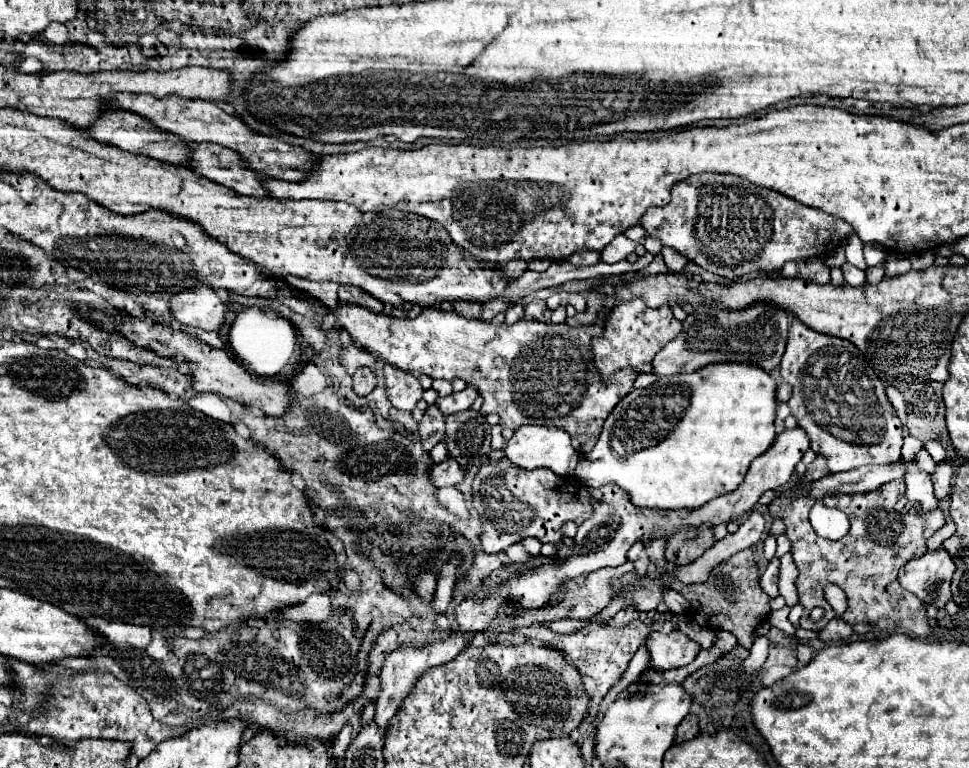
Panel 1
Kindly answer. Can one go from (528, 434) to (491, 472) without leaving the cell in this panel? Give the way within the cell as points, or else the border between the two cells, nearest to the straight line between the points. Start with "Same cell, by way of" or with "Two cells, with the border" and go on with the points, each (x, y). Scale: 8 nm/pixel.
Two cells, with the border (505, 458), (519, 469), (532, 471), (533, 469), (545, 468), (550, 469), (559, 477), (574, 476)

